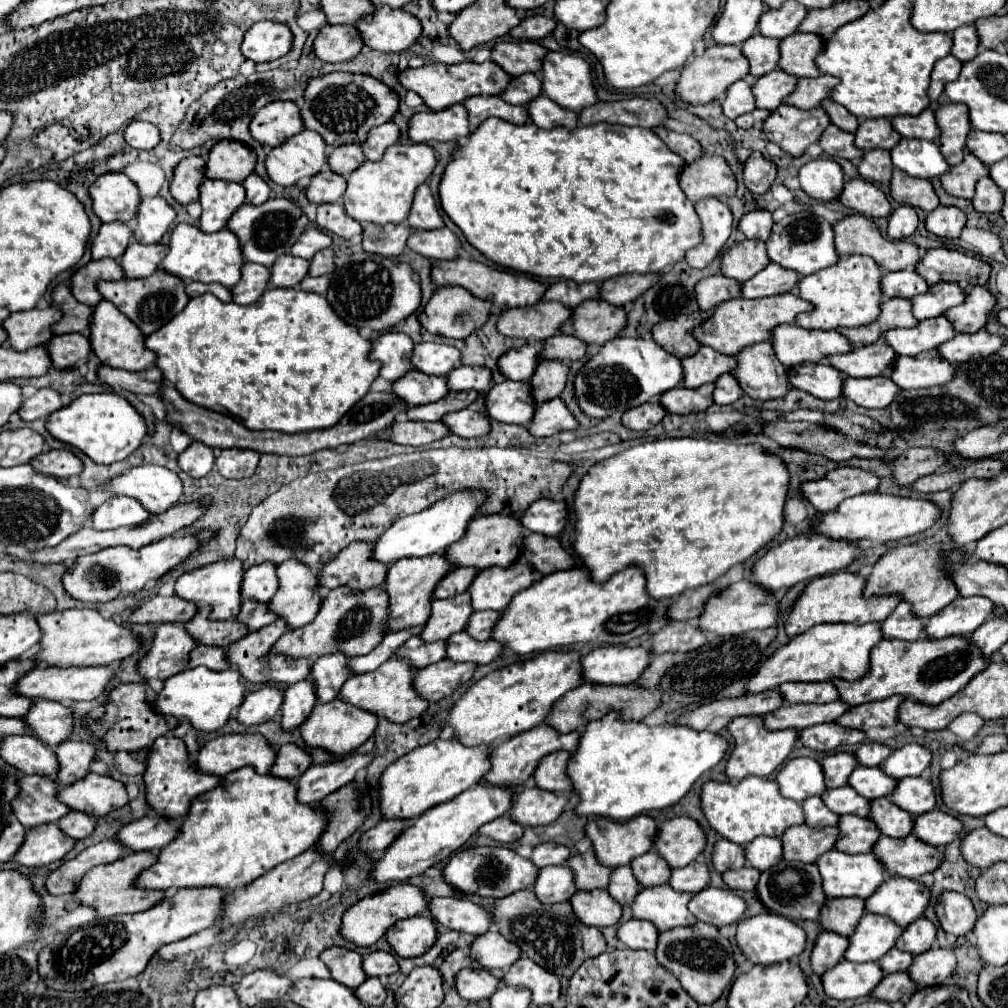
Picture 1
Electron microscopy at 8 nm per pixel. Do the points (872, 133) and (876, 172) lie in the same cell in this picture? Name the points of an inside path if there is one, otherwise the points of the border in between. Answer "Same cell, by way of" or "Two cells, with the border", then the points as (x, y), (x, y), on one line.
Two cells, with the border (865, 152), (871, 151), (875, 148), (890, 150)

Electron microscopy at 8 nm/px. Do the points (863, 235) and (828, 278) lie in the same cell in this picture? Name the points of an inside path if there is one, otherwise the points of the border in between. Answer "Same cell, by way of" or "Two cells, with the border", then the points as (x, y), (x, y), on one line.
Two cells, with the border (839, 256), (867, 255), (868, 257), (872, 257), (872, 259), (874, 259), (874, 261), (876, 261), (878, 265), (881, 265), (885, 272)

